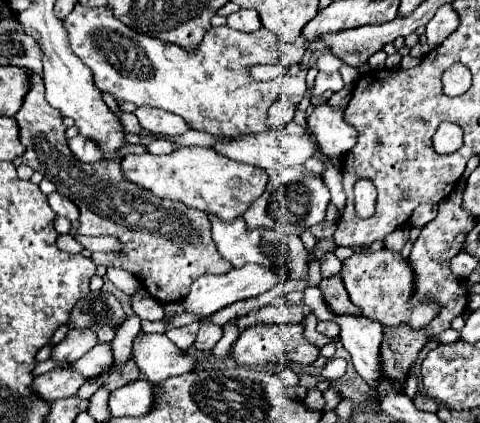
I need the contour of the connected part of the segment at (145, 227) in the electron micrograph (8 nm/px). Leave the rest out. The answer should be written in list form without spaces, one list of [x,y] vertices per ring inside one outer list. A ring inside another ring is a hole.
[[[36,74],[30,76],[30,90],[28,90],[28,96],[24,98],[20,112],[16,114],[16,120],[20,126],[20,142],[26,148],[26,152],[22,156],[24,164],[30,166],[34,172],[42,172],[44,178],[50,180],[62,196],[68,196],[78,206],[80,222],[82,222],[78,232],[88,234],[88,236],[100,236],[100,234],[102,236],[116,236],[124,244],[122,254],[92,253],[90,258],[94,260],[96,266],[102,264],[102,266],[124,268],[124,270],[132,272],[136,276],[136,280],[162,304],[178,302],[184,296],[188,296],[190,284],[196,278],[200,278],[202,274],[230,272],[232,266],[216,250],[216,244],[214,244],[212,232],[210,232],[212,224],[210,224],[206,212],[198,212],[198,210],[188,208],[180,202],[152,196],[152,192],[140,188],[138,184],[132,184],[130,180],[124,180],[120,160],[104,160],[102,158],[96,164],[84,164],[72,156],[68,142],[66,142],[66,126],[62,122],[62,114],[56,112],[56,108],[52,108],[46,102],[44,82]]]

